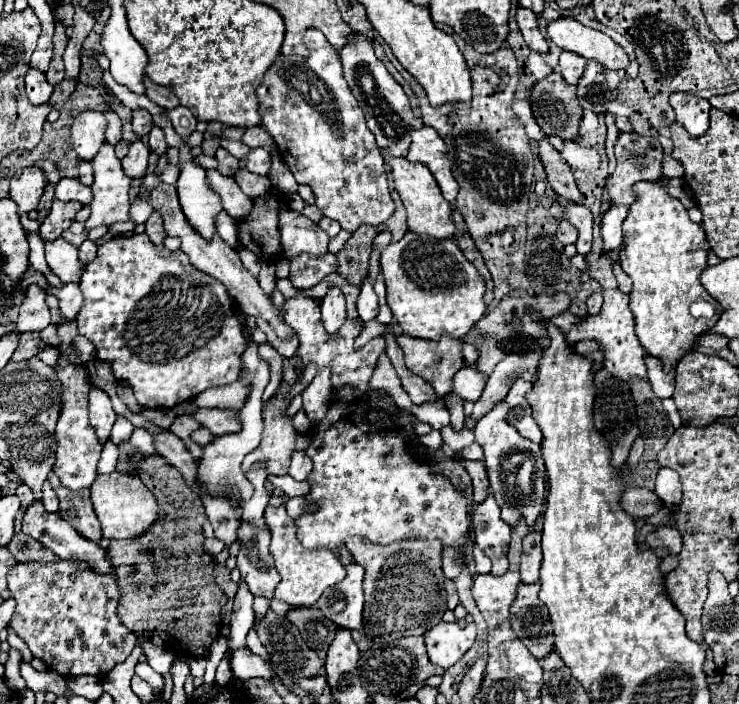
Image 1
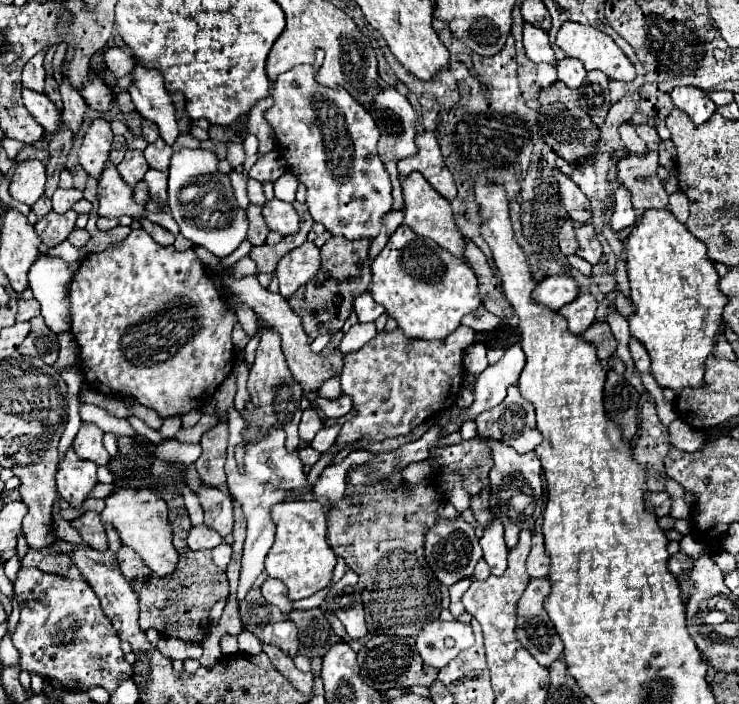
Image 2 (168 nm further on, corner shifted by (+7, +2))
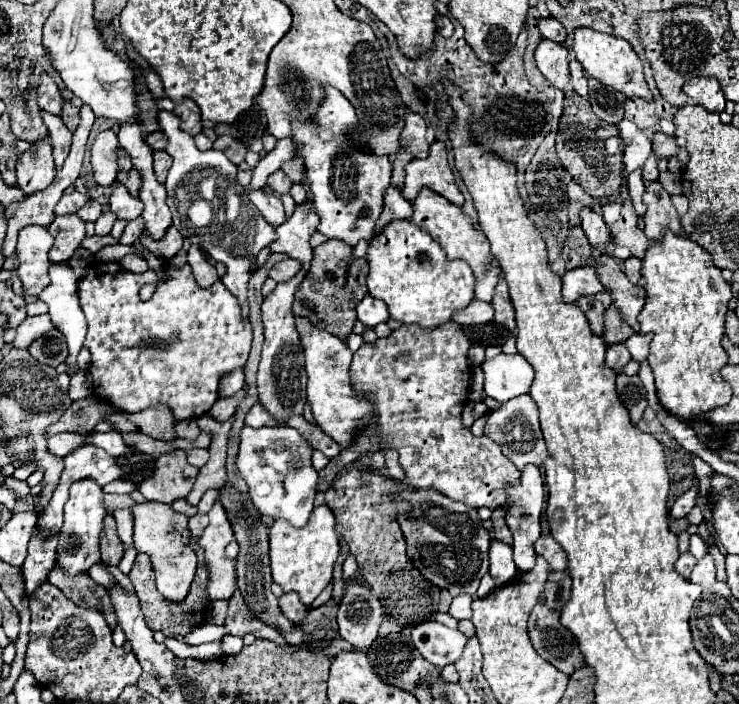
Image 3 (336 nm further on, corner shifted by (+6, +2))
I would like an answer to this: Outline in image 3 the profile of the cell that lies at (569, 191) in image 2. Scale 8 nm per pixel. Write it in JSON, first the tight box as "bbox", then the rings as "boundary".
{"bbox":[580,207,610,251],"boundary":[[[584,207],[580,211],[580,225],[588,237],[588,241],[602,249],[602,251],[608,251],[608,243],[610,243],[610,231],[606,227],[606,223],[602,221],[600,215],[596,215],[590,207]]]}

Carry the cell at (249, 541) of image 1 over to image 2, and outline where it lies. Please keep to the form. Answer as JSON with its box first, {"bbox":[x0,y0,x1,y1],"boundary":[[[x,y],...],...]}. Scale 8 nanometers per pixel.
{"bbox":[261,579,293,615],"boundary":[[[267,579],[263,585],[261,585],[261,593],[265,595],[265,601],[279,607],[285,615],[293,611],[293,601],[287,597],[287,587],[277,581],[277,579]]]}

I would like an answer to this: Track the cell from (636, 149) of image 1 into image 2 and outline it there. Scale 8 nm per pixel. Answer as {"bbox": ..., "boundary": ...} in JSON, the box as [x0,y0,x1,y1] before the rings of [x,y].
{"bbox":[617,151,669,215],"boundary":[[[649,151],[645,157],[627,155],[617,163],[617,173],[621,185],[629,187],[633,195],[633,207],[637,215],[643,215],[649,209],[667,209],[669,195],[663,183],[657,177],[659,155],[657,151]]]}

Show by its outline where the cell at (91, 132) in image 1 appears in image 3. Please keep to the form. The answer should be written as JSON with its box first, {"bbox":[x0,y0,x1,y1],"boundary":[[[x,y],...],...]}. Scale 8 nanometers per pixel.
{"bbox":[92,129,118,185],"boundary":[[[112,129],[100,131],[92,143],[92,171],[94,171],[94,181],[98,185],[112,185],[116,181],[118,165],[116,165],[116,149],[118,149],[118,137]]]}

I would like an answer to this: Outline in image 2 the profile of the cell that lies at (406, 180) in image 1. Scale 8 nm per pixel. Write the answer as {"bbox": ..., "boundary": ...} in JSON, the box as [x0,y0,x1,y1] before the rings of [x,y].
{"bbox":[403,171,465,261],"boundary":[[[413,171],[409,177],[403,179],[403,197],[405,197],[405,223],[409,227],[413,227],[413,231],[417,231],[417,235],[433,239],[437,245],[441,245],[443,249],[447,249],[451,255],[455,255],[457,259],[465,261],[465,237],[459,233],[455,219],[453,219],[453,211],[451,211],[451,203],[441,197],[427,181],[421,173]]]}

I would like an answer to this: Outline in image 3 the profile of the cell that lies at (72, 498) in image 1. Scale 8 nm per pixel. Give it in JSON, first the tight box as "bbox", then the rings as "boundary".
{"bbox":[100,515,124,565],"boundary":[[[106,515],[104,519],[104,529],[102,529],[102,539],[100,539],[100,553],[102,559],[108,565],[118,565],[120,557],[124,555],[124,547],[116,535],[116,523],[112,515]]]}

